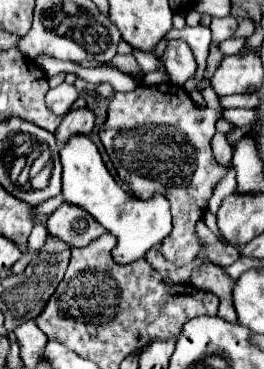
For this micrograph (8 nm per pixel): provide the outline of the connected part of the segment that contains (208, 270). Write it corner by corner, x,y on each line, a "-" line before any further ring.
204,262
202,266
198,266
198,268
192,270
190,284
196,286
198,290
214,292
220,298
218,316
224,318
224,320
228,320
228,322
236,322
236,310
232,306
234,280
226,274
226,270
222,266
212,264
212,262

